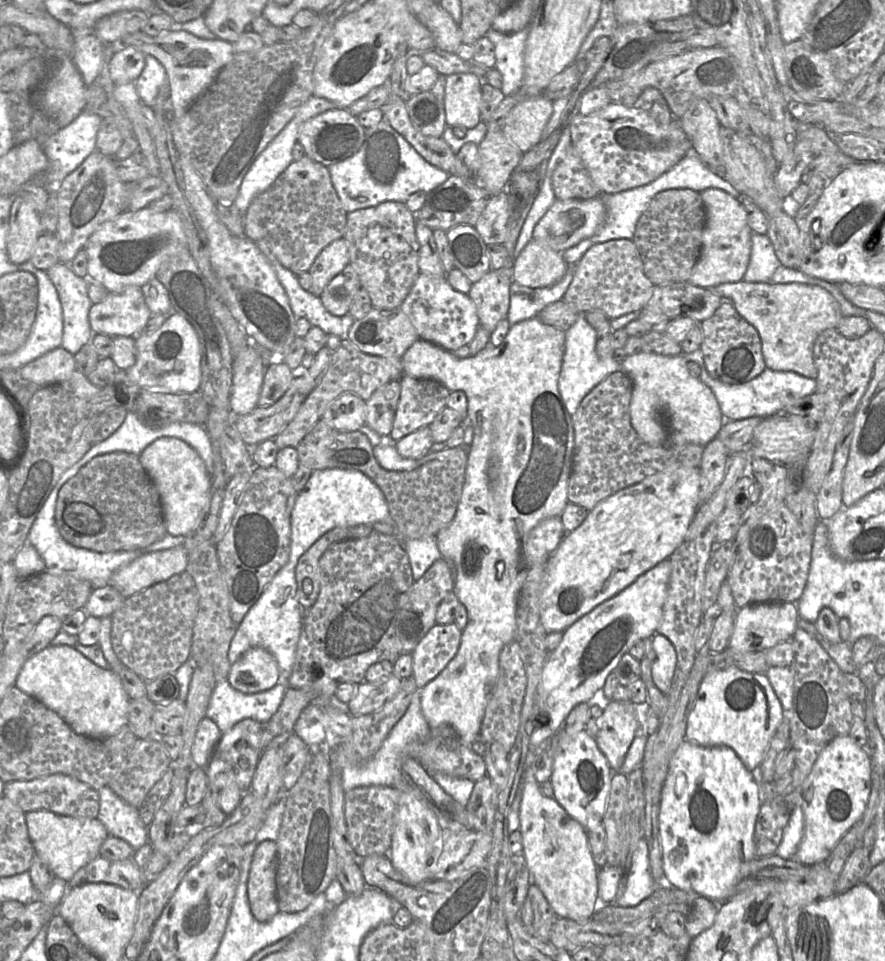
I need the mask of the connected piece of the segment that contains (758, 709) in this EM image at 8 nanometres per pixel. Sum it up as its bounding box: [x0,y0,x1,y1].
[685,667,787,776]

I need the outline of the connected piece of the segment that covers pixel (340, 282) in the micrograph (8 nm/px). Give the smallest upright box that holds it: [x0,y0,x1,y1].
[320,263,361,316]

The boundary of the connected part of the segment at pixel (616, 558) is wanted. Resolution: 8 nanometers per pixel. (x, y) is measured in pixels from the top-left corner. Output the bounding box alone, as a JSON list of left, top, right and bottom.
[539,468,701,633]

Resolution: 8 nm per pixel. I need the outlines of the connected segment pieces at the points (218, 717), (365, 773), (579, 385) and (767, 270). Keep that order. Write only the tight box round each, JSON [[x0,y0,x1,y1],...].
[[206,678,286,734],[342,691,431,791],[559,314,622,416],[743,233,780,283]]

